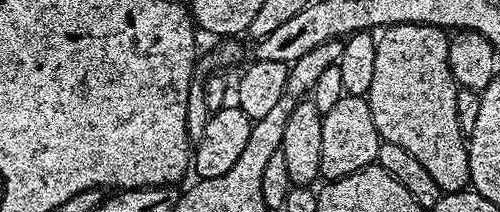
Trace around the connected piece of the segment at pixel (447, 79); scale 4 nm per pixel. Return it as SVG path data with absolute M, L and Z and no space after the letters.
M425 24L388 26L375 43L377 60L373 63L373 84L365 95L373 112L380 139L389 144L401 144L437 180L443 194L456 194L471 186L467 142L461 124L457 124L457 83L449 68L449 38L440 27Z

